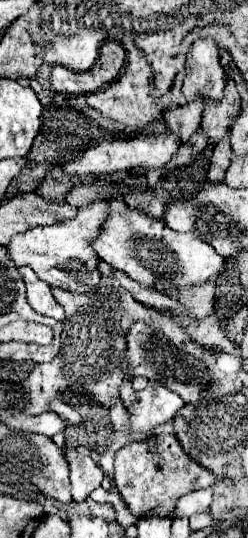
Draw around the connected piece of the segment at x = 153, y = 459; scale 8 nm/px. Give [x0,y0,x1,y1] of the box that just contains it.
[114,422,216,517]

